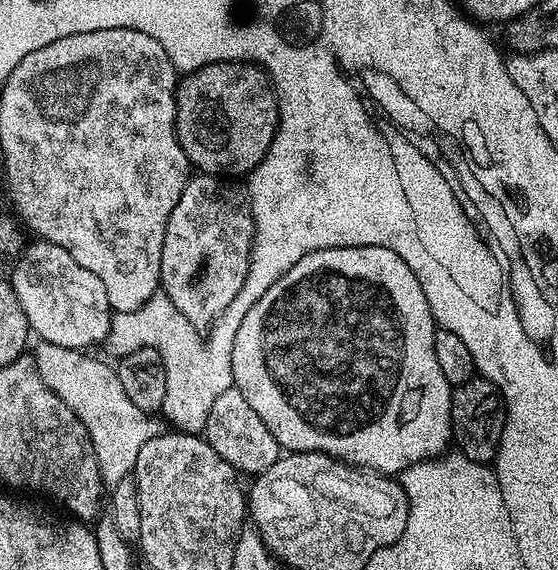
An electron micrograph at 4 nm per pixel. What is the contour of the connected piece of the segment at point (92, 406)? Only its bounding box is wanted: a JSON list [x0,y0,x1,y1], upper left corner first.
[34,342,162,486]

